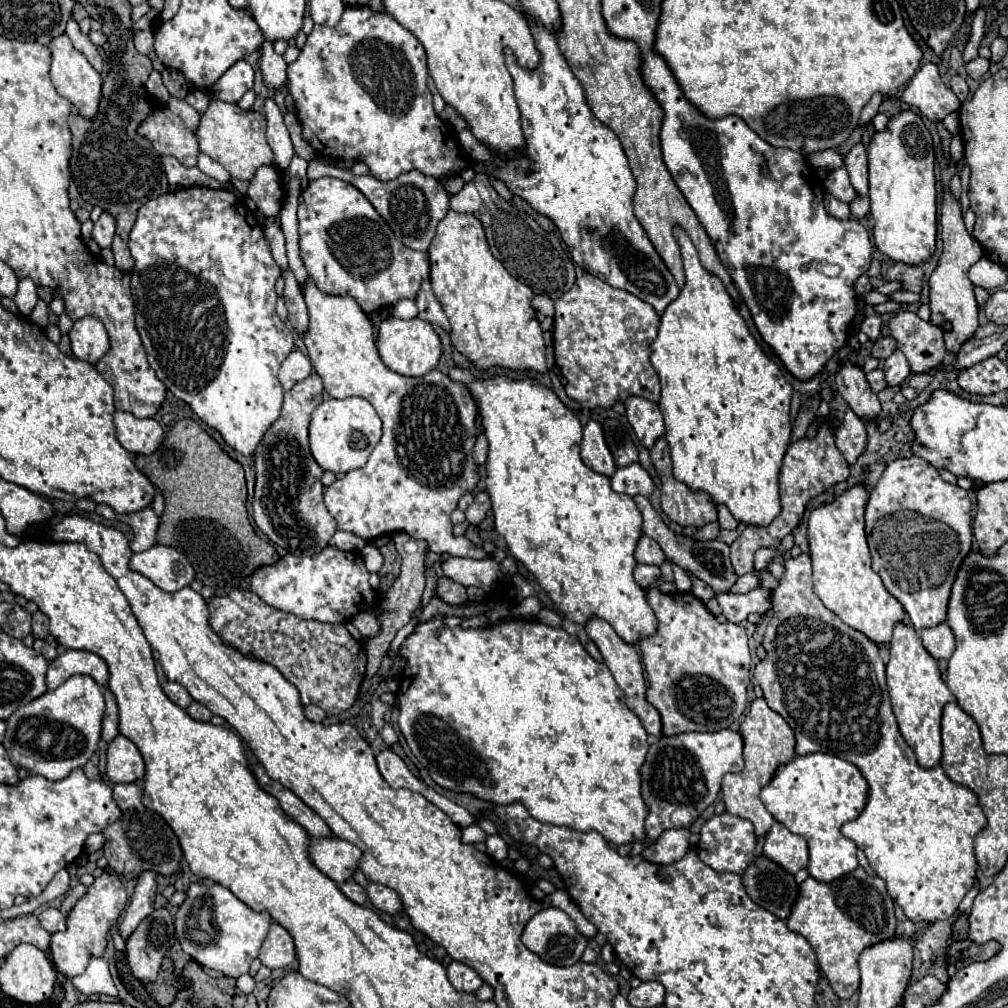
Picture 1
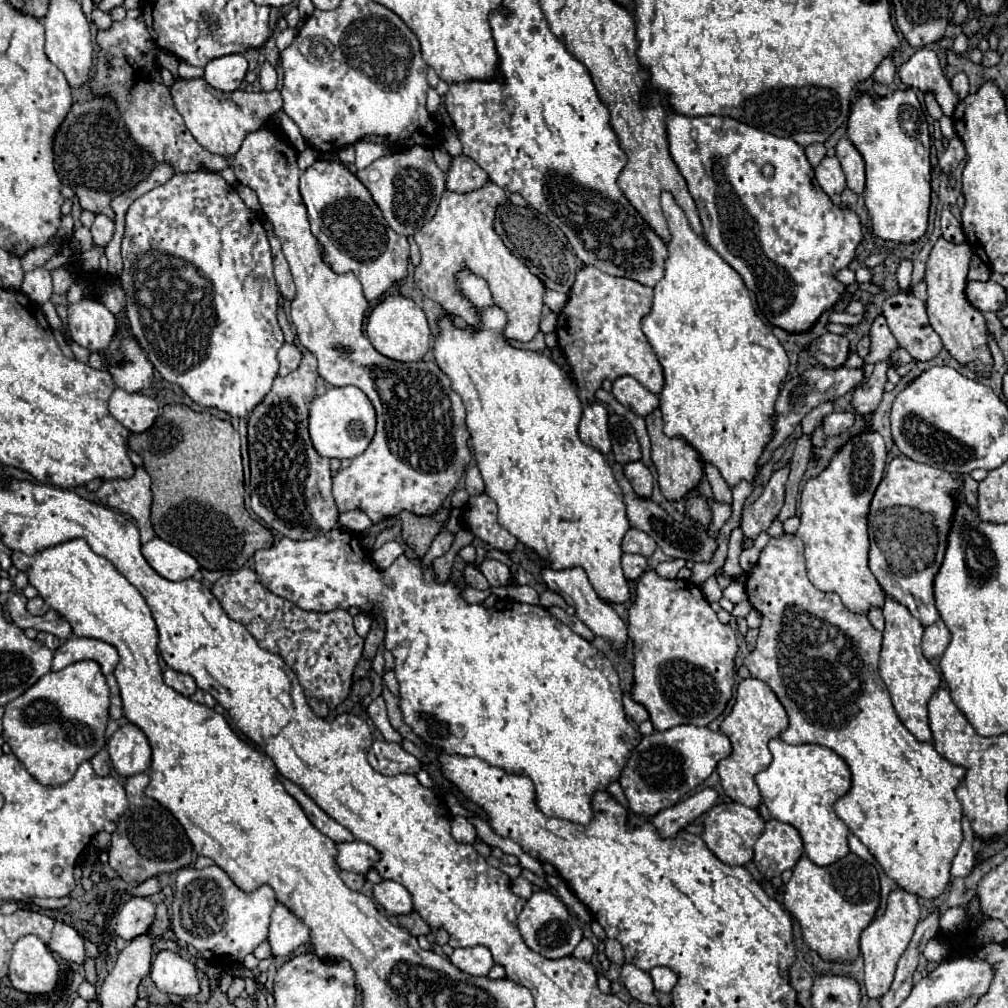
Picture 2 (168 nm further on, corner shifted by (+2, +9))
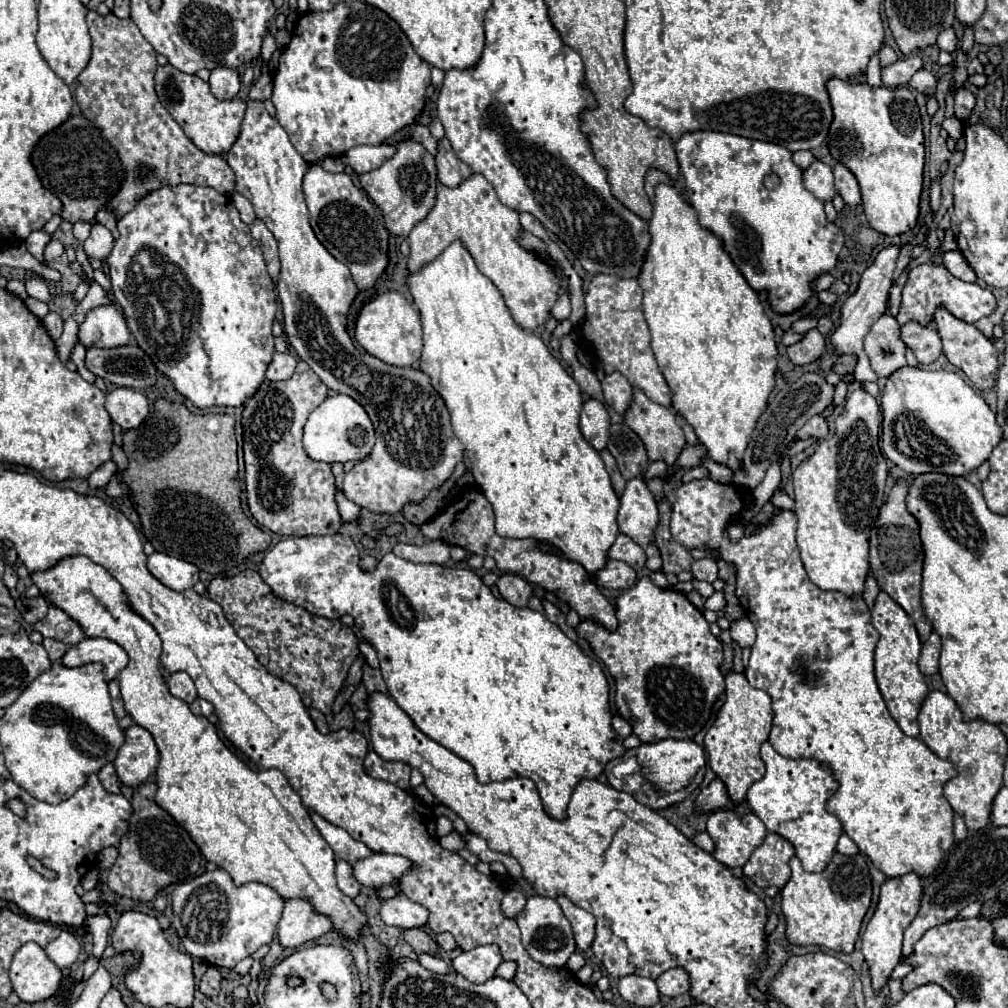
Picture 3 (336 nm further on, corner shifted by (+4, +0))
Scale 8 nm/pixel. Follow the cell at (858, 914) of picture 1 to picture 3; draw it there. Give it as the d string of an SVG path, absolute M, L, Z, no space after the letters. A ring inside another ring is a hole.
M836 851L832 855L830 863L826 865L826 869L818 871L818 873L804 871L798 857L792 857L790 869L792 869L792 875L780 891L782 893L782 913L786 917L786 939L794 945L820 945L820 947L828 947L832 951L852 953L854 943L858 939L862 919L870 907L870 897L872 897L872 881L870 881L866 857L860 853L848 857L848 855L842 855Z

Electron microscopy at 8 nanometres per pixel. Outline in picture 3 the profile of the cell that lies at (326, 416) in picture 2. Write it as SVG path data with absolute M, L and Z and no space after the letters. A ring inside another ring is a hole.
M330 395L324 399L308 417L304 425L304 449L316 461L326 463L346 463L354 459L364 459L374 447L374 427L364 407L348 395Z

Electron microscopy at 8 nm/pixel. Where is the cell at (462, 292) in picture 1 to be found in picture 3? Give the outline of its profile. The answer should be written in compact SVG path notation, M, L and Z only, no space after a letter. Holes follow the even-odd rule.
M472 173L458 187L446 187L446 185L438 183L436 185L436 203L434 203L434 207L430 209L426 219L416 223L414 229L410 231L410 235L406 237L408 243L410 243L408 269L420 269L420 265L426 265L428 261L432 261L432 257L436 257L436 253L440 253L440 249L446 249L454 239L460 239L460 241L464 241L466 249L472 253L478 269L504 295L514 321L524 329L538 329L546 323L546 319L550 317L550 309L558 299L560 275L556 273L556 267L552 267L546 261L538 259L534 251L524 249L520 245L520 235L522 235L522 227L520 227L520 221L518 221L518 211L502 205L496 197L494 187L480 173Z

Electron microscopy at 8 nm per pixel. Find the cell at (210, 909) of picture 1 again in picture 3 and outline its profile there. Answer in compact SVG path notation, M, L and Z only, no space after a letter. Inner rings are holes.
M218 867L190 883L180 883L172 893L172 909L174 929L186 951L206 963L232 969L240 959L250 957L258 947L274 939L284 899L264 883L244 883L236 887L232 877Z

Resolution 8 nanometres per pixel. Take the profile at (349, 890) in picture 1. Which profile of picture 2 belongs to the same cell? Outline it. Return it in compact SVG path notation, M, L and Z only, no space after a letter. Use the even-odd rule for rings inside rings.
M342 870L342 872L340 872L340 878L342 878L342 880L344 880L344 884L346 884L348 888L352 888L352 890L360 890L360 888L364 886L364 882L366 882L364 874L346 872L346 870Z

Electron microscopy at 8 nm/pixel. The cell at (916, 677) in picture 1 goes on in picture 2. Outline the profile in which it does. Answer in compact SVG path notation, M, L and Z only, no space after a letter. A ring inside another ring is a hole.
M892 598L886 600L882 612L886 618L886 628L880 654L880 676L892 696L892 704L900 722L912 732L916 740L932 742L932 730L928 724L928 700L940 688L940 676L922 654L922 624L910 614L908 608Z

